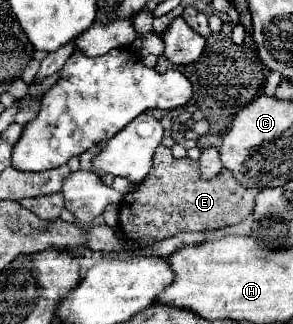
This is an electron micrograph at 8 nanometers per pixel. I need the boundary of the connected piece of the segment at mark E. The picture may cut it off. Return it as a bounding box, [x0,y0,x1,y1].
[119,146,257,248]

